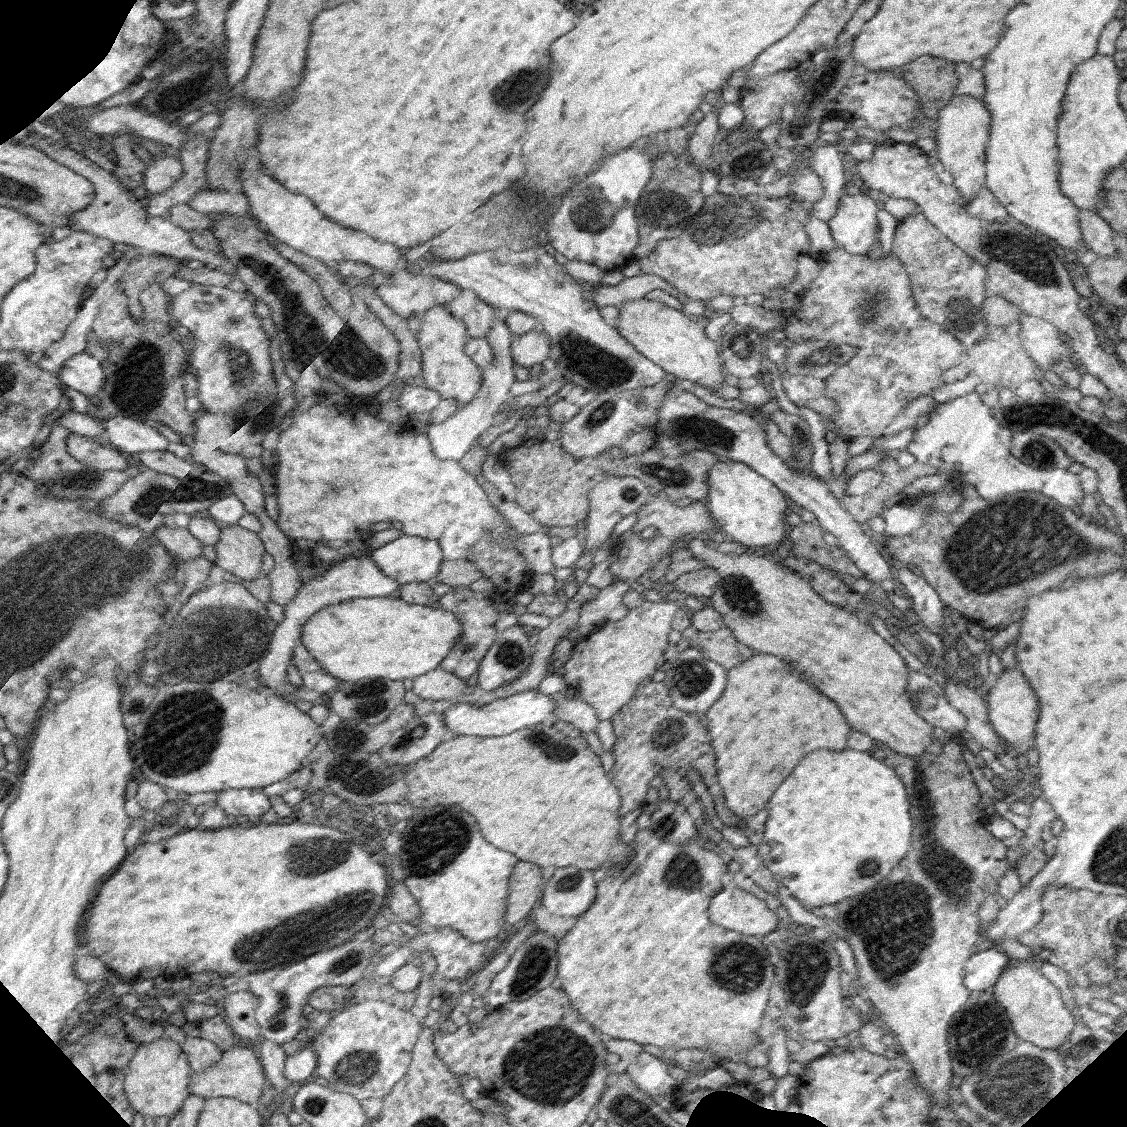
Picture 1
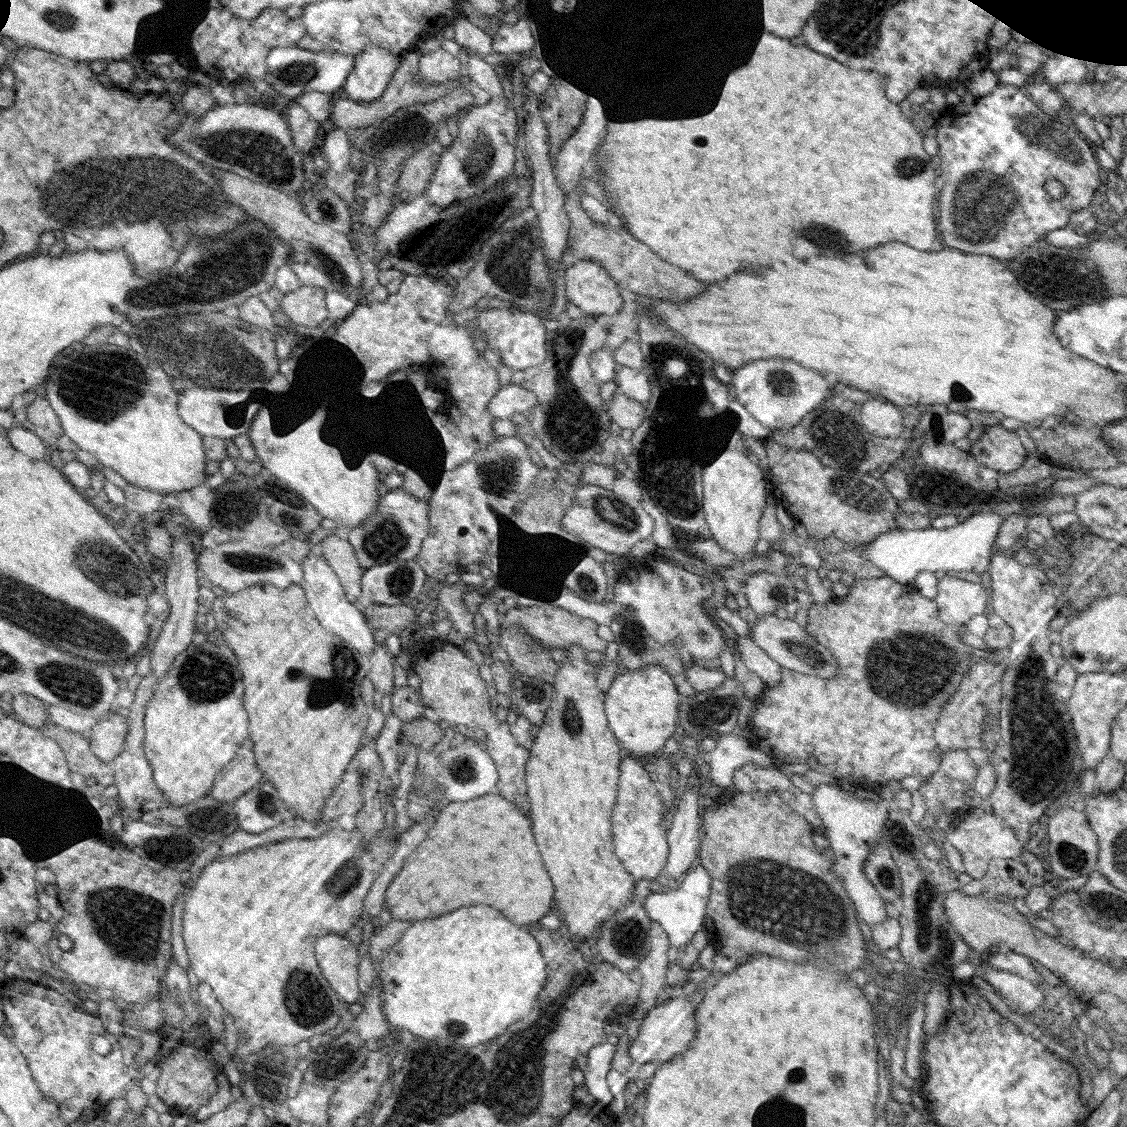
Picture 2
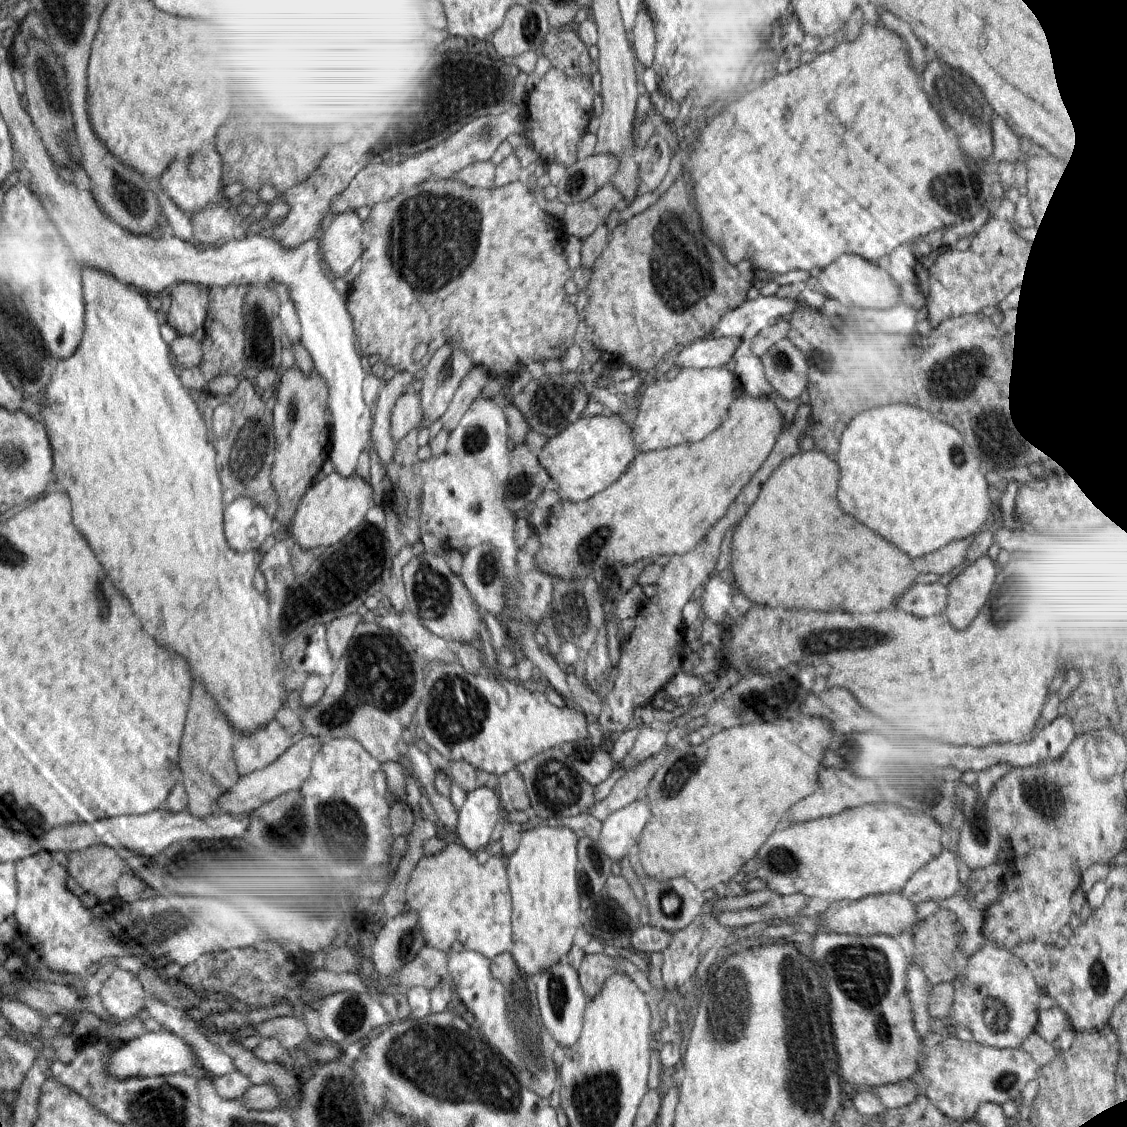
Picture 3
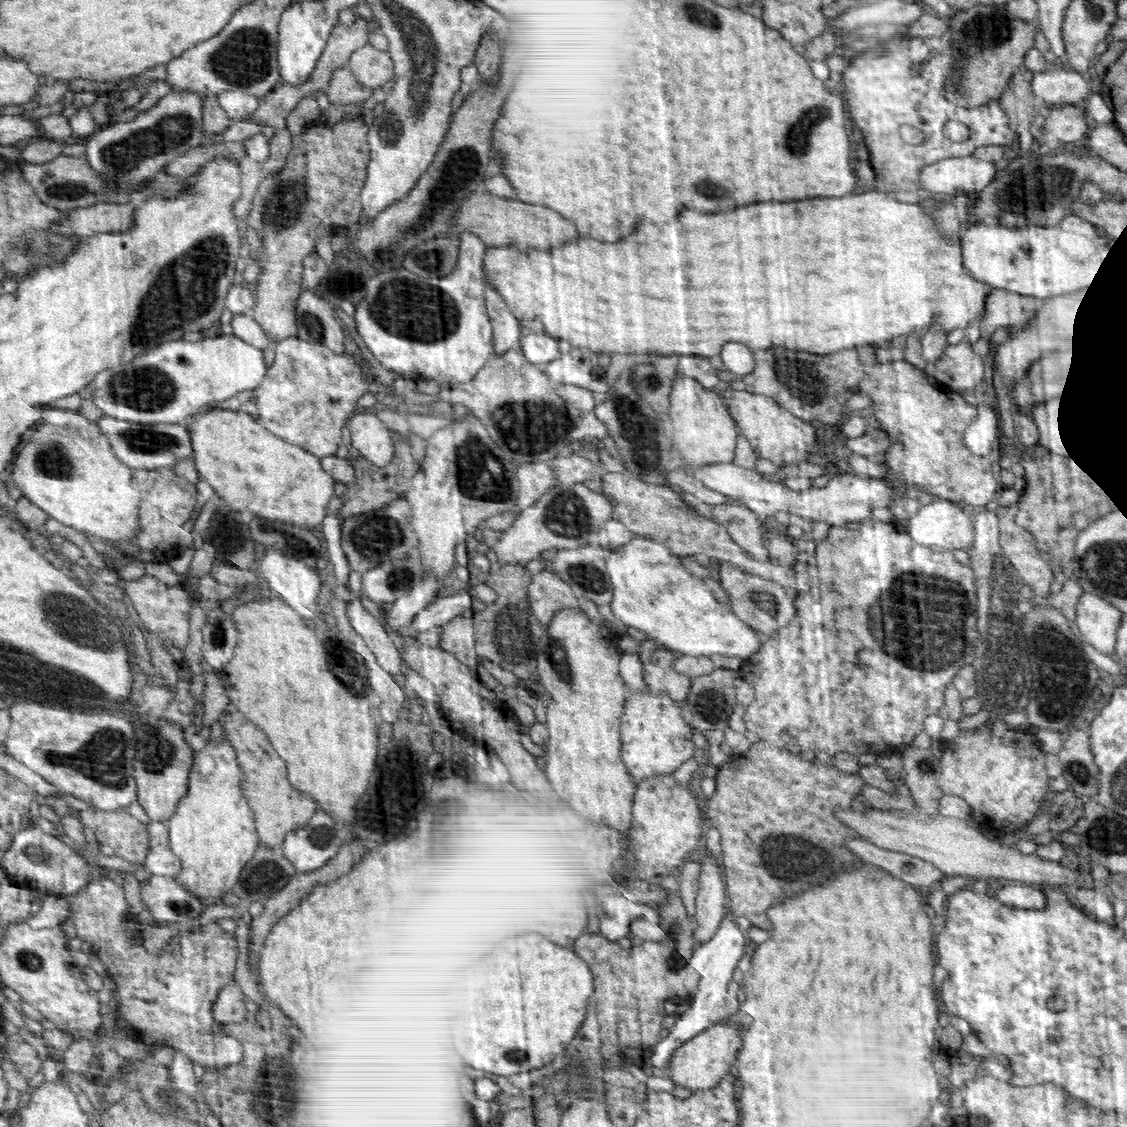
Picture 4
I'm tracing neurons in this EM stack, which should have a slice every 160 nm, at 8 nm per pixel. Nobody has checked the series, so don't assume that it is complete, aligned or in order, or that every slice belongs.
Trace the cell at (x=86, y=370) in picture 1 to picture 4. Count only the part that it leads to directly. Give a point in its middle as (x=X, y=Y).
(x=305, y=27)

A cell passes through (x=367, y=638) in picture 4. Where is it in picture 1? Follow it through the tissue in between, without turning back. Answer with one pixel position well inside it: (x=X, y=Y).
(x=575, y=710)

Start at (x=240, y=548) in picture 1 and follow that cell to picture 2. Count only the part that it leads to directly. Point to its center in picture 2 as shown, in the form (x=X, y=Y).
(x=306, y=309)

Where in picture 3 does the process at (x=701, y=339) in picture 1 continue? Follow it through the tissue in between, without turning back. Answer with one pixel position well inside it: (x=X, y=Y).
(x=332, y=508)

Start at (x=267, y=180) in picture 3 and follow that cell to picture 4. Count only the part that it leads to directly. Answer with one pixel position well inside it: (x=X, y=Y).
(x=1064, y=495)

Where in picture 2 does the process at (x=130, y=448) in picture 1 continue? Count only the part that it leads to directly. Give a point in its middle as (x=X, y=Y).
(x=337, y=152)

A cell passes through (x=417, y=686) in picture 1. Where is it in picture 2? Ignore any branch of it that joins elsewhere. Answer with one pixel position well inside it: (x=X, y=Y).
(x=338, y=552)

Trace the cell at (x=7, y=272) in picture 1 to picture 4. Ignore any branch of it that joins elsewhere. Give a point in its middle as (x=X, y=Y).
(x=138, y=3)

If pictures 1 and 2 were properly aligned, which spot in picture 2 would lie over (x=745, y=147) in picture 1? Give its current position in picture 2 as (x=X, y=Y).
(x=949, y=473)

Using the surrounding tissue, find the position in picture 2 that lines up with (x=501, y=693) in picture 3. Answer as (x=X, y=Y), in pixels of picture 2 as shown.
(x=487, y=525)

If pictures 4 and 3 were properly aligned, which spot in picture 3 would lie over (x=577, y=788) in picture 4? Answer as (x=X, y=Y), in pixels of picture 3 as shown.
(x=690, y=508)

